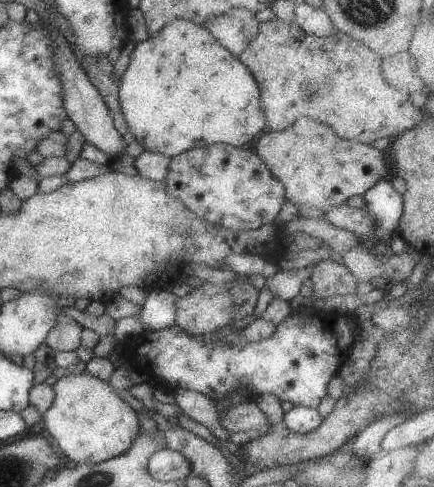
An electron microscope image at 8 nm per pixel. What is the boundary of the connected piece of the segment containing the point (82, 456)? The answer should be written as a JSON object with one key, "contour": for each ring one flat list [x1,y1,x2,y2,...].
{"contour":[[87,373,66,375,51,386,53,402,41,414,41,427,55,441,69,464,97,464,123,455,140,432,135,404,107,382]]}

